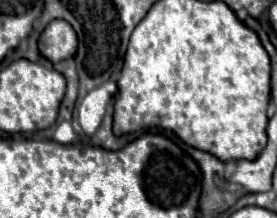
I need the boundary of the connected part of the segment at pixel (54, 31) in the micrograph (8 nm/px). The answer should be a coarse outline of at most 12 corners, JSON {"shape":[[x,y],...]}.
{"shape":[[65,20],[49,22],[39,52],[53,64],[71,58],[75,30]]}

